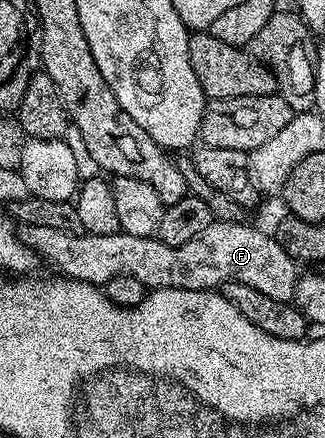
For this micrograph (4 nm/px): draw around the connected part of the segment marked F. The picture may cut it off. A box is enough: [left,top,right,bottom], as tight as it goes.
[17,221,299,303]

